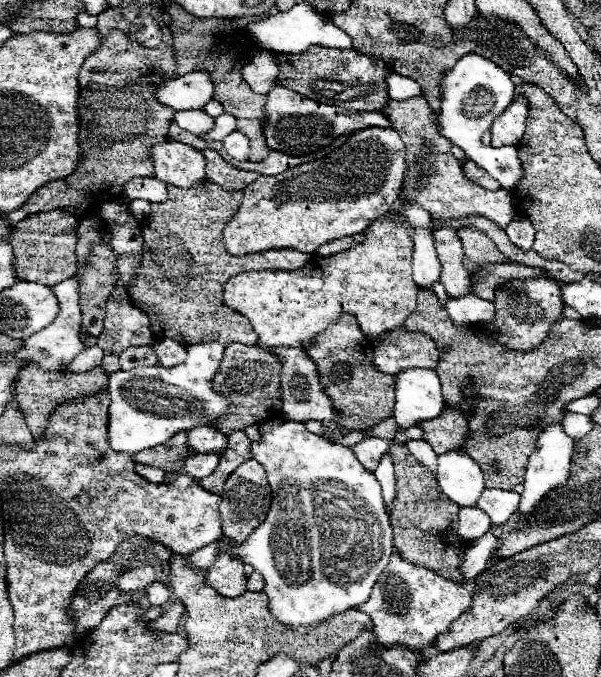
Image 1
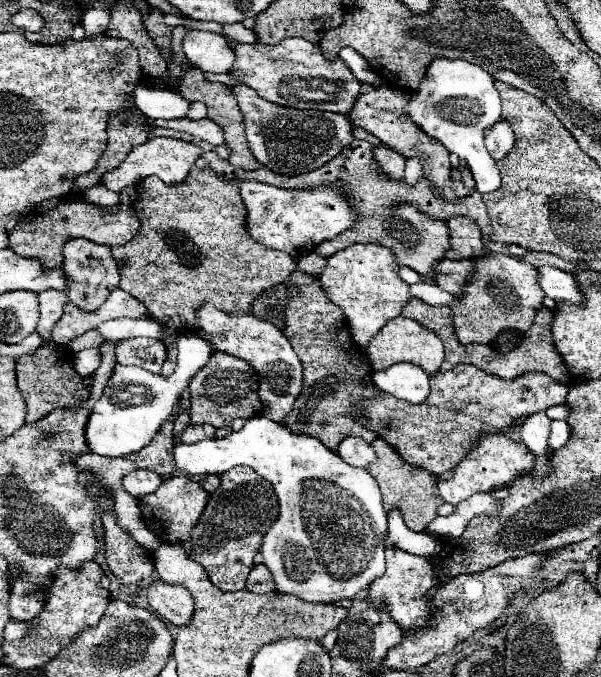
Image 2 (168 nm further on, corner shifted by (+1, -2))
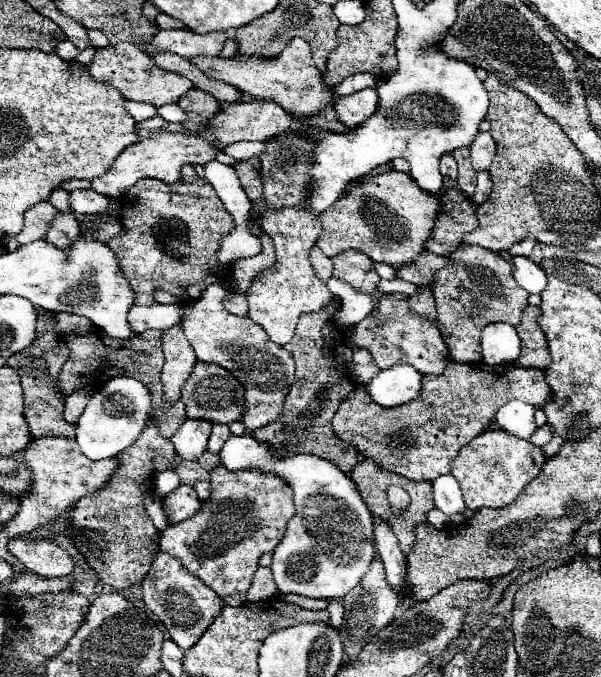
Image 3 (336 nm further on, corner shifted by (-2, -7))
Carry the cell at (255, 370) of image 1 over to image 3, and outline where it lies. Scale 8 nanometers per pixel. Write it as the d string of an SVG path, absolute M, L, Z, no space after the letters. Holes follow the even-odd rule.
M198 361L194 365L190 377L182 385L180 399L186 405L186 415L190 419L206 419L212 423L228 425L232 421L240 421L240 417L244 415L244 387L238 385L238 381L232 377L230 371L214 363Z

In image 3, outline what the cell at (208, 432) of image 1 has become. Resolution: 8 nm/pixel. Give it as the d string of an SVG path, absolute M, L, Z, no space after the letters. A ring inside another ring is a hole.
M186 419L180 429L172 435L176 455L182 459L198 459L208 443L212 423L204 419Z

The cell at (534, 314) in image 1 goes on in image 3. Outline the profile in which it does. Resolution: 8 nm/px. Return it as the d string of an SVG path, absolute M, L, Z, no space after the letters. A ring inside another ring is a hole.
M460 245L450 255L446 267L442 271L438 269L438 273L434 273L432 295L434 295L434 301L436 301L438 329L444 337L444 343L446 343L452 359L460 361L460 363L478 363L482 359L480 333L488 323L508 321L510 325L518 325L522 311L528 305L528 293L512 277L512 263L506 261L502 255L490 251L490 249L474 247L474 245Z

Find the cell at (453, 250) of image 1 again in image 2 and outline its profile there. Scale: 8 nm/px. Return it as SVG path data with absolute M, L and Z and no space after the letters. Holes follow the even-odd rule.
M399 204L397 208L375 212L371 218L361 218L355 224L355 228L335 236L333 240L321 242L315 248L315 252L323 258L329 258L331 254L335 254L351 244L367 244L367 242L391 248L401 266L409 266L415 272L419 272L425 280L433 280L435 264L445 258L445 252L449 248L449 228L443 220L431 220L431 218L423 216L415 206L411 208L411 204Z

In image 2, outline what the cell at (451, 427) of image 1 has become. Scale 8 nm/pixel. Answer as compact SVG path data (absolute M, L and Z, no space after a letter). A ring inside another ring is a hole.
M457 364L453 370L431 376L431 396L425 404L411 406L391 394L379 394L361 404L367 428L391 444L407 462L443 474L467 456L467 444L483 428L507 428L527 412L543 412L555 404L565 404L569 386L551 380L543 372L529 372L515 380L491 376L475 366Z

